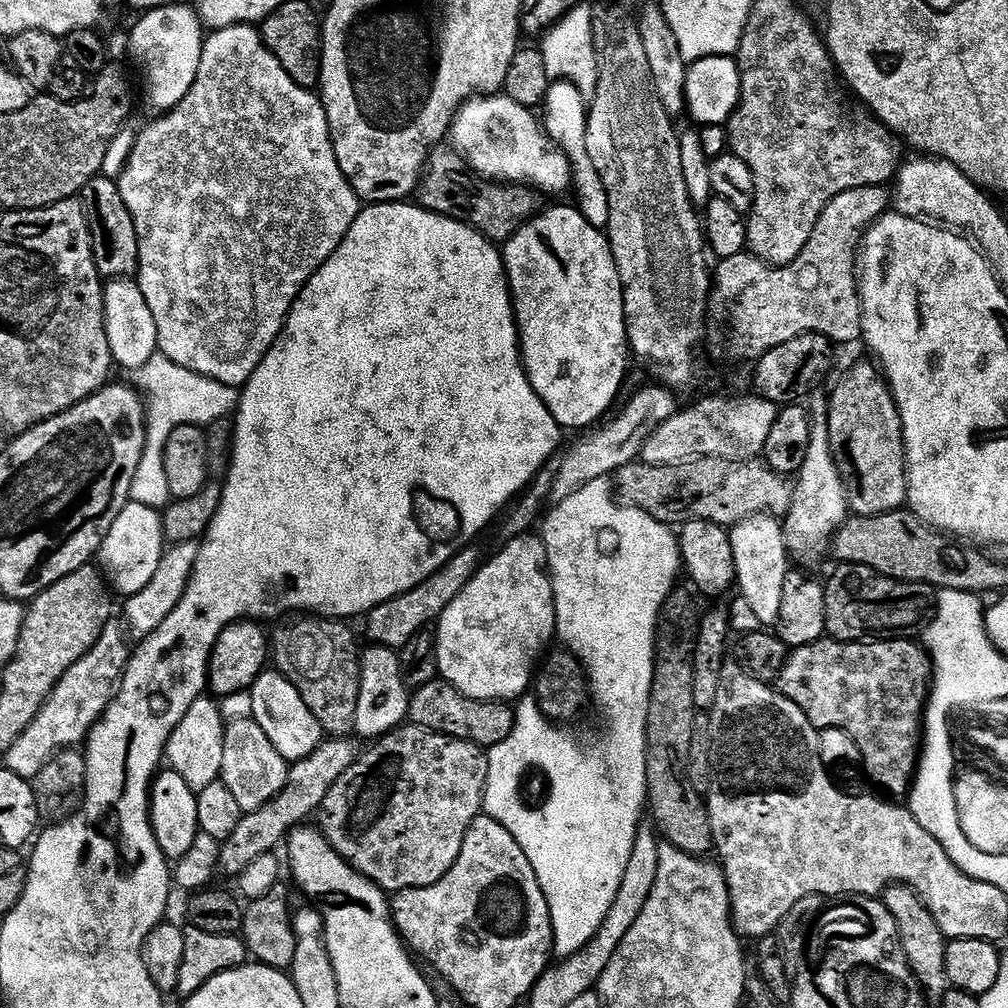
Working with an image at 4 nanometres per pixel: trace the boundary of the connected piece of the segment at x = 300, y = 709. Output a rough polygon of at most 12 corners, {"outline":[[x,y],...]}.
{"outline":[[281,672],[252,684],[251,719],[282,758],[307,761],[326,733]]}

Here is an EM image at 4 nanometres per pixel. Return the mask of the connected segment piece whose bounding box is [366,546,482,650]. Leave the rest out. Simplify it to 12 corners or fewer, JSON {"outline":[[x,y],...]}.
{"outline":[[469,546],[367,613],[369,641],[403,649],[476,577]]}

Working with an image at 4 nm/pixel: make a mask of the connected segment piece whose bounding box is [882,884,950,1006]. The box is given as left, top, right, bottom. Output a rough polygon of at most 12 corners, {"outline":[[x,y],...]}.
{"outline":[[906,884],[882,893],[925,997],[949,990],[948,945],[923,896]]}

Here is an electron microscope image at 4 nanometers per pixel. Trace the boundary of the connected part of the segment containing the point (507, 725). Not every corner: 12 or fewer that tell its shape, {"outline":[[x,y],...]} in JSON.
{"outline":[[437,678],[412,692],[411,723],[479,748],[506,742],[516,710]]}

